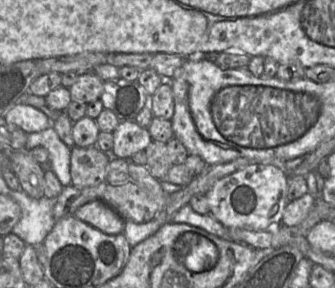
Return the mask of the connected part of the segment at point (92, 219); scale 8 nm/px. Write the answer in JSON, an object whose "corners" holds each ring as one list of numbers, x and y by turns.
{"corners":[[100,199,80,206,73,216,106,234,119,234,124,230,125,220]]}

